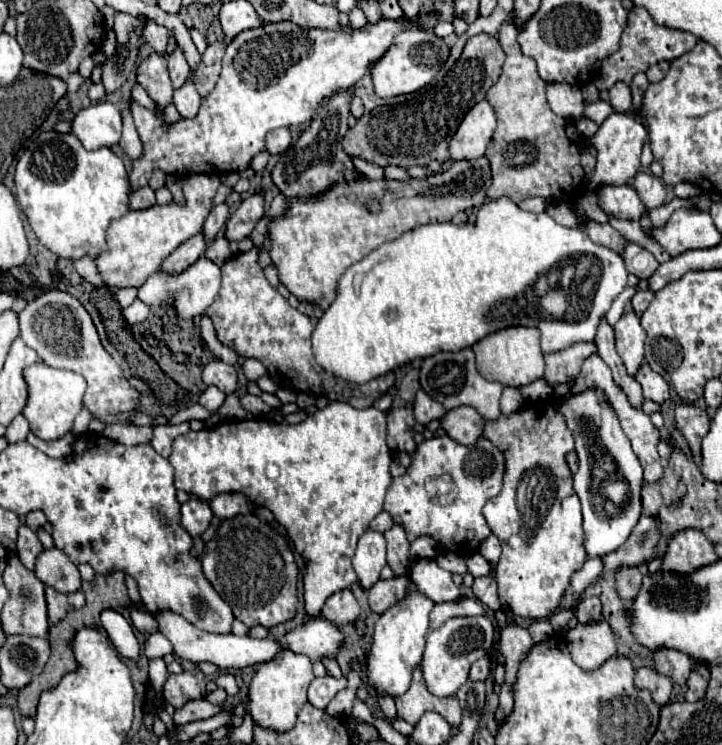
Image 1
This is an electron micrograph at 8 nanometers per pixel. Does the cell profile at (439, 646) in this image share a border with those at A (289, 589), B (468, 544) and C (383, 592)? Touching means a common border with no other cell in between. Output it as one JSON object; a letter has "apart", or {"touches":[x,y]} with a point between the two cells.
{"A":"apart","B":"apart","C":"apart"}

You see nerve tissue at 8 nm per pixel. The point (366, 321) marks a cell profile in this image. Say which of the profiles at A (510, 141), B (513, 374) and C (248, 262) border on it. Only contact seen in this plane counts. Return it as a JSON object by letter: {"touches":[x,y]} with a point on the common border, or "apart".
{"A":{"touches":[504,195]},"B":{"touches":[516,325]},"C":{"touches":[333,374]}}

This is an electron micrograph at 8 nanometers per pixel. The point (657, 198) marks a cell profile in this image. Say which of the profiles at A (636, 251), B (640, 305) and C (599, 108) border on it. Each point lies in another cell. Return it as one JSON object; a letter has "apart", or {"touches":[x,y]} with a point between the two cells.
{"A":"apart","B":"apart","C":"apart"}

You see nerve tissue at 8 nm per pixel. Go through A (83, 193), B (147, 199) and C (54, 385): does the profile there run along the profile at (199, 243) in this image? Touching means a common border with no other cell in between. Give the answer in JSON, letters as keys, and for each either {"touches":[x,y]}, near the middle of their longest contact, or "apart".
{"A":"apart","B":"apart","C":"apart"}

